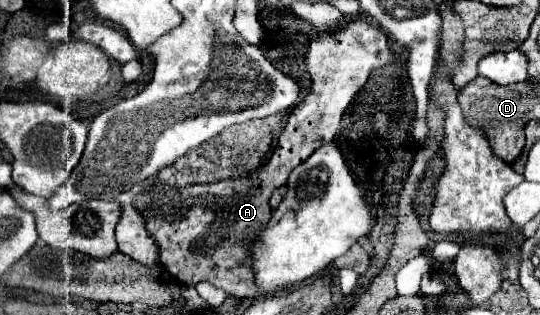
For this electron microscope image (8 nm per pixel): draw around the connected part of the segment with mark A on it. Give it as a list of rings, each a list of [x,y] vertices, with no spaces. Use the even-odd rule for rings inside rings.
[[[364,17],[346,23],[338,31],[314,35],[306,55],[306,69],[312,79],[310,95],[292,109],[278,147],[266,165],[256,169],[254,175],[216,183],[192,183],[184,187],[176,183],[144,185],[144,191],[134,199],[134,207],[142,215],[146,231],[156,241],[160,261],[168,273],[184,285],[210,281],[232,297],[258,297],[262,291],[256,289],[252,255],[240,247],[240,241],[250,241],[268,225],[272,217],[272,207],[268,205],[272,191],[282,187],[292,169],[306,161],[318,147],[332,143],[354,95],[366,85],[374,69],[386,67],[394,57],[386,33],[370,25]]]

